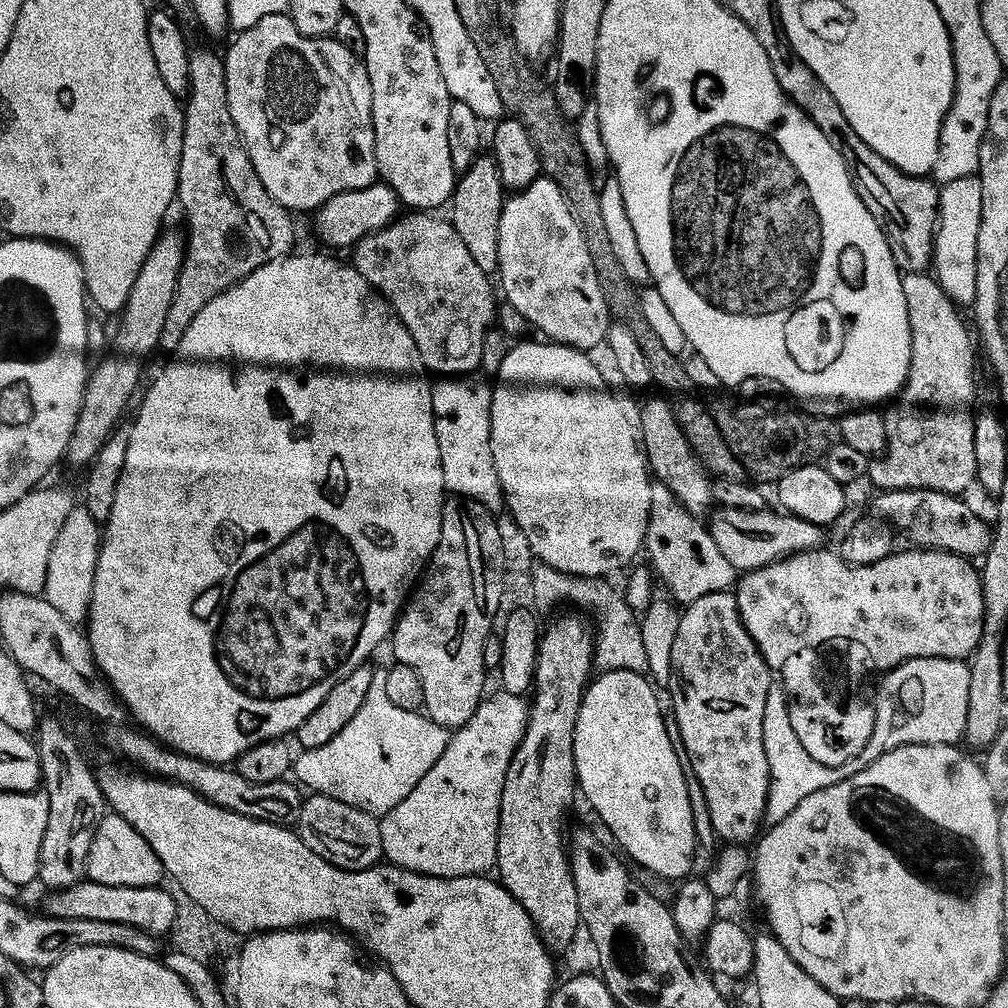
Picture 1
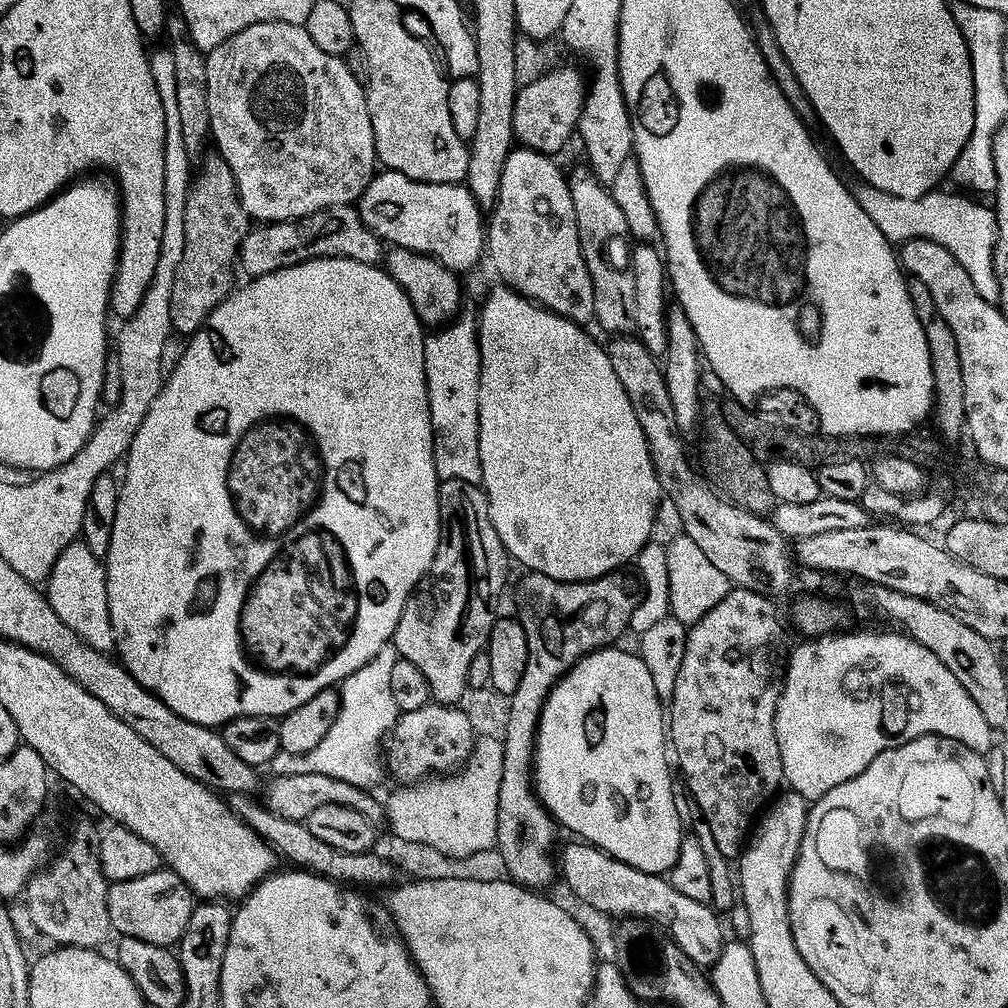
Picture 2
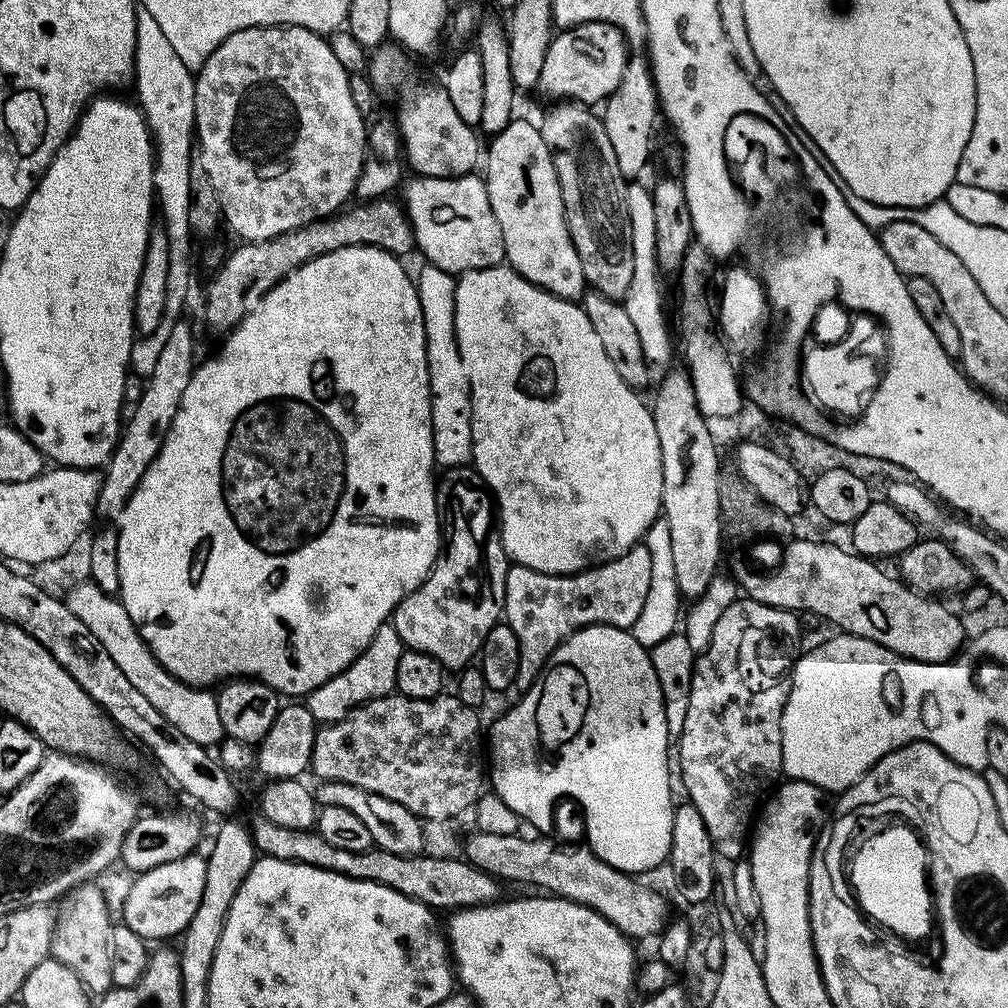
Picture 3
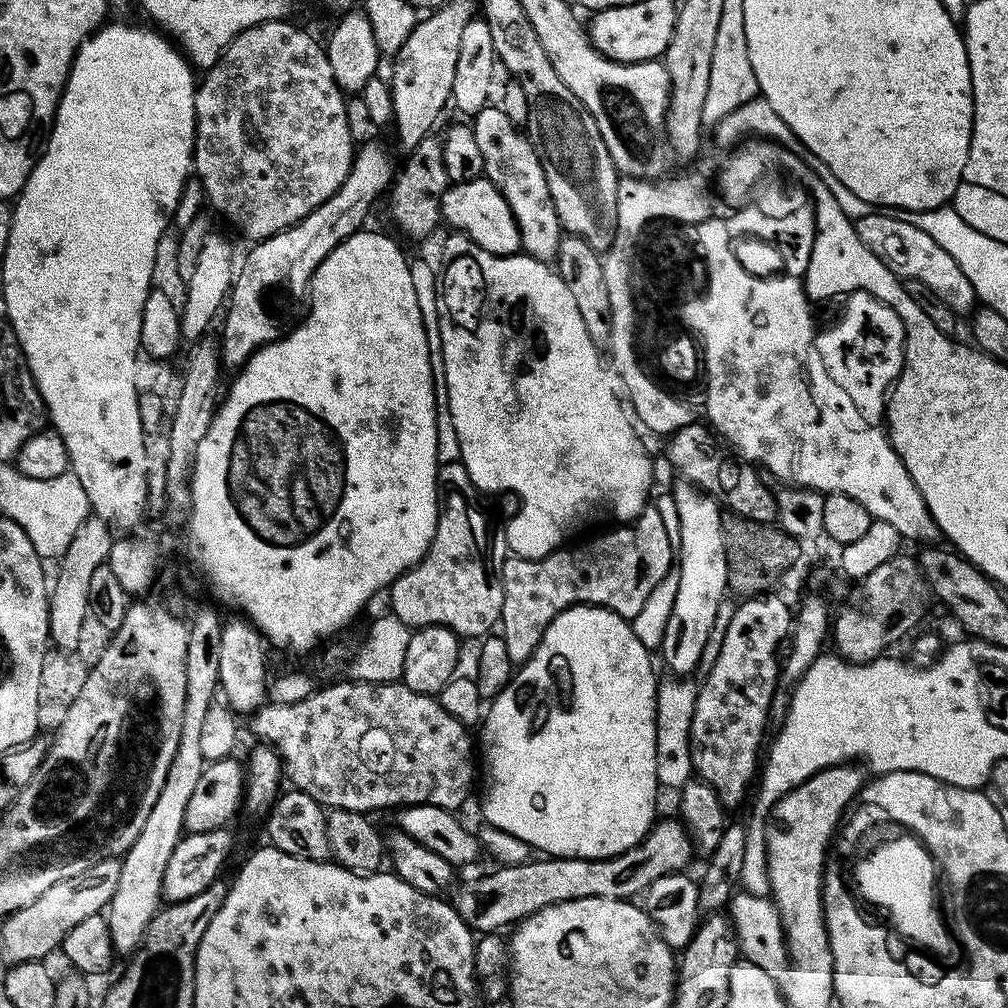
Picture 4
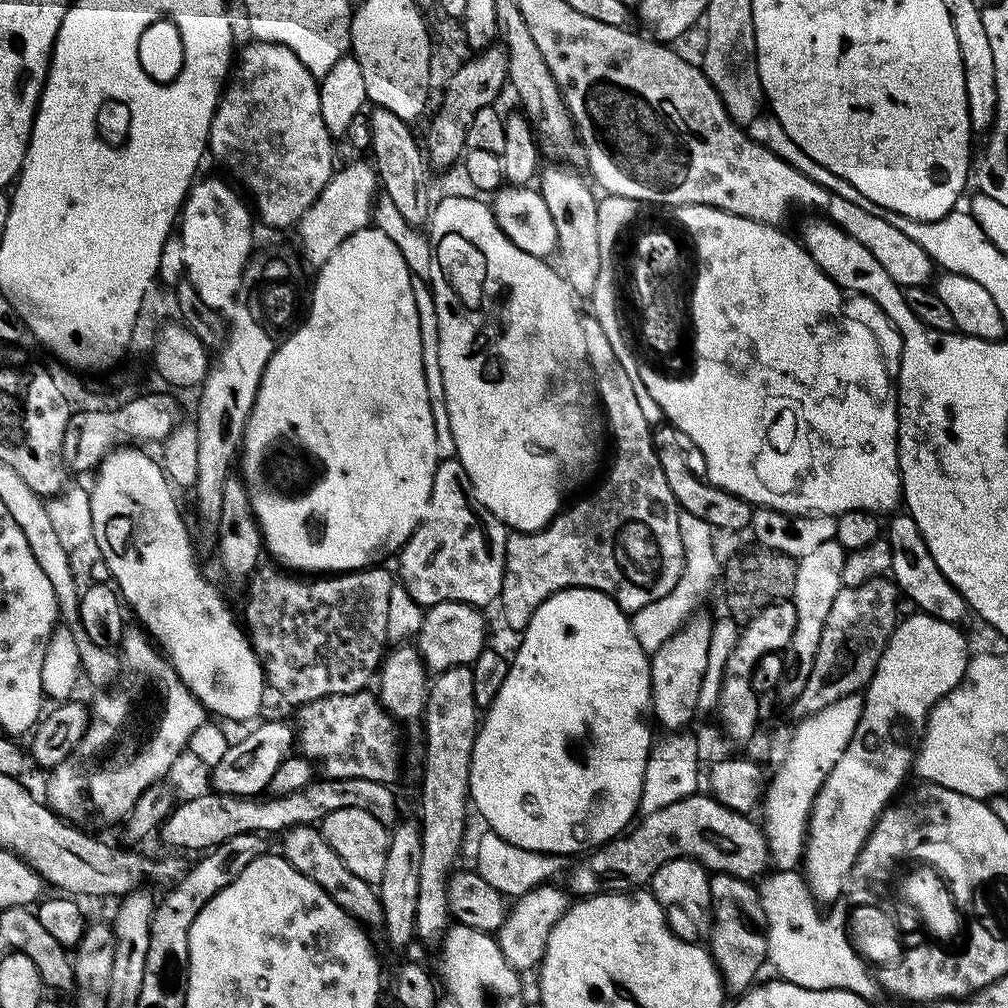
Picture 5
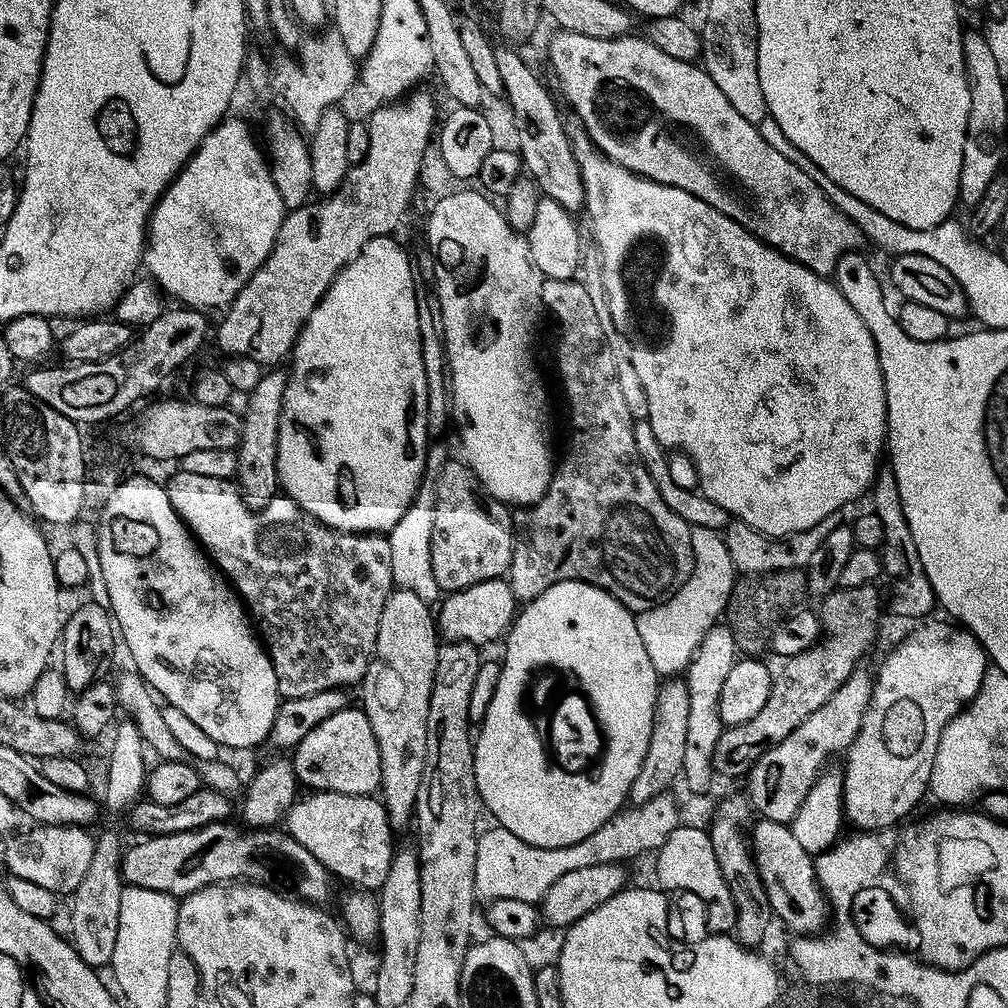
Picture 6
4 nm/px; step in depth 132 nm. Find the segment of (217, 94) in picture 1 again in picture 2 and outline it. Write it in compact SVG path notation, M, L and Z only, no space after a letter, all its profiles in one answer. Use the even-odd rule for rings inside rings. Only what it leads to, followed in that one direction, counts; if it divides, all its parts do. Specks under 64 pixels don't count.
M212 154L199 165L188 186L186 198L186 247L174 274L170 293L170 322L173 333L191 337L202 328L213 310L233 291L232 268L237 267L240 244L248 237L250 217L240 205L236 179L228 163Z

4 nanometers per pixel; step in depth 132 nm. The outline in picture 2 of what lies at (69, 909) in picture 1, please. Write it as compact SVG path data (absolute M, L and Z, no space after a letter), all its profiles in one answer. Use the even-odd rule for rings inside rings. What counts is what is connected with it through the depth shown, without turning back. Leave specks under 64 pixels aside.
M171 870L142 874L138 878L129 880L117 880L109 883L108 886L108 913L112 923L112 932L121 937L141 939L144 943L175 945L186 930L186 922L190 922L193 907L194 894L188 889L186 882L182 882L182 878L178 878L178 874Z

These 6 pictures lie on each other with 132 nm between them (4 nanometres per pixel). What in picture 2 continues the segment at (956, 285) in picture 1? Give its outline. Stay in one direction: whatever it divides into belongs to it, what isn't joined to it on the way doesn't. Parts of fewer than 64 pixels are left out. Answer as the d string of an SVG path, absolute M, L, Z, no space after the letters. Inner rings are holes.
M852 174L845 175L843 181L858 206L862 206L866 214L870 214L870 222L874 222L874 226L878 226L878 230L882 230L884 237L893 245L900 246L906 240L926 239L946 246L946 250L950 250L950 254L954 254L954 258L962 262L966 274L970 274L974 281L978 294L982 294L986 302L999 305L1000 287L992 261L996 253L996 214L989 205L987 208L976 201L979 199L959 191L933 190L918 198L898 198L864 183Z

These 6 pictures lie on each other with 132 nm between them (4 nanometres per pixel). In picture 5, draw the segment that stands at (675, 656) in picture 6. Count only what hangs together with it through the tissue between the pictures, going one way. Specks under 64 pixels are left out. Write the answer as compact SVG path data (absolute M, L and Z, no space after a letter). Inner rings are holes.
M681 509L677 535L680 540L679 576L676 576L675 583L668 588L667 592L664 592L664 595L648 600L647 604L641 604L642 610L633 613L630 618L633 634L644 650L650 654L660 649L682 628L687 618L695 611L693 608L696 602L709 592L715 580L717 583L722 572L722 564L718 562L713 544L715 533L708 523Z

